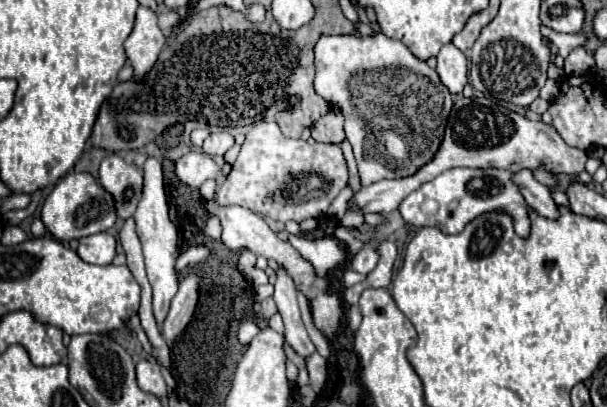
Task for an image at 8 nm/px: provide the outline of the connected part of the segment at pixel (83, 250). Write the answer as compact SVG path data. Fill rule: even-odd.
M96 233L96 235L78 239L78 255L86 263L108 265L108 263L112 263L112 259L116 255L114 249L116 249L116 239L108 233Z

